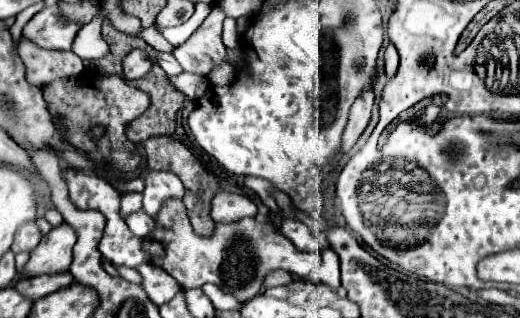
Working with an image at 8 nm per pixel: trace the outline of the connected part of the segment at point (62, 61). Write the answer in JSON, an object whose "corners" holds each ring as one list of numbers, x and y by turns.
{"corners":[[20,38,18,54,26,64,26,78,34,86,48,86,56,78,70,78,84,72,82,58,70,50,44,50,28,38]]}

